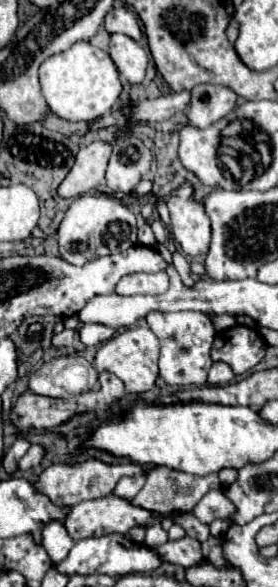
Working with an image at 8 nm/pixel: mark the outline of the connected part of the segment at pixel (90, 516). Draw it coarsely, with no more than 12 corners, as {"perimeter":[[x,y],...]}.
{"perimeter":[[115,495],[69,509],[71,539],[125,535],[163,517]]}

